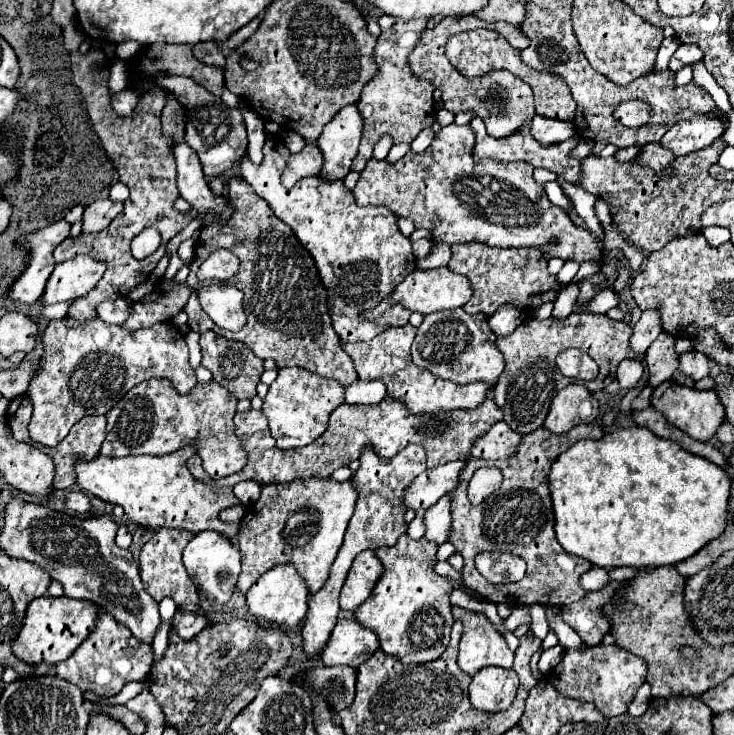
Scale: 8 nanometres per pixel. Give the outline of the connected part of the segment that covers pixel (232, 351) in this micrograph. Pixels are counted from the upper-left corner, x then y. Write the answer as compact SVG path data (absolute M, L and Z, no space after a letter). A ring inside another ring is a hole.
M207 331L205 335L201 335L199 343L201 343L201 353L203 353L201 365L213 373L213 379L219 385L229 389L237 399L255 397L255 387L257 387L259 377L263 373L263 361L251 349L247 349L239 341L233 341L233 345L227 345L227 341L217 337L213 331Z

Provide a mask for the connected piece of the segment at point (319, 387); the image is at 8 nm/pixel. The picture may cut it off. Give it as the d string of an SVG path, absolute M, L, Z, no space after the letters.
M301 367L279 369L277 379L269 385L269 391L263 399L263 413L269 419L271 435L277 441L279 449L305 447L313 443L319 435L325 433L329 425L329 415L345 403L345 387L335 379L325 379L317 373L311 373Z

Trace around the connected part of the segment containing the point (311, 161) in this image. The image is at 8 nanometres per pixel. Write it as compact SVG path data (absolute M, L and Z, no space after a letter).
M305 145L299 153L291 155L283 171L283 185L293 187L303 177L315 177L321 171L323 153L317 145Z

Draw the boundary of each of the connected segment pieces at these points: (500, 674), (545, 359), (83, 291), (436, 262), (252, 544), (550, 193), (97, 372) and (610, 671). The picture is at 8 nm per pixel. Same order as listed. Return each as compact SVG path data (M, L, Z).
M485 667L473 675L469 699L481 711L505 711L515 699L519 677L513 669Z
M571 313L563 321L537 321L537 319L527 319L521 323L509 337L499 337L497 339L497 349L505 357L505 369L493 389L495 393L495 403L503 411L505 423L525 435L531 433L533 429L541 427L553 397L571 383L569 377L563 377L555 365L555 357L569 347L577 347L585 351L593 361L599 365L599 375L593 381L593 393L605 389L613 379L617 365L627 359L627 357L637 357L639 361L645 359L645 353L633 353L629 339L631 339L633 329L623 323L623 321L613 321L607 315L591 315L591 313Z
M77 255L65 263L55 265L47 289L41 297L45 305L69 301L87 295L103 277L107 265L89 255Z
M437 243L437 245L433 245L431 253L425 259L419 259L417 261L417 267L419 269L435 269L435 267L441 267L441 265L445 267L449 263L449 257L451 257L449 245Z
M307 477L289 483L263 485L259 499L247 507L237 533L237 543L243 553L243 571L237 589L245 595L265 571L279 563L293 563L305 577L311 593L321 589L343 543L355 503L357 489L351 479L337 483L331 477Z
M557 181L545 183L545 191L547 191L547 197L549 197L549 201L551 201L553 205L561 207L565 213L571 213L571 203L569 203L569 199L563 195L561 187L557 185Z
M99 317L89 323L57 319L45 329L43 345L41 373L31 381L27 395L33 401L33 419L29 423L31 439L45 447L55 447L63 441L81 417L105 415L141 381L165 377L181 395L187 395L197 383L195 371L189 365L189 349L183 333L171 323L155 323L141 331L125 331Z
M601 643L585 649L567 649L561 663L549 673L547 679L553 683L557 691L561 691L561 695L593 701L605 717L615 717L627 713L627 707L633 701L637 689L645 683L645 675L647 675L647 665L645 661L641 661L641 657L621 647Z

